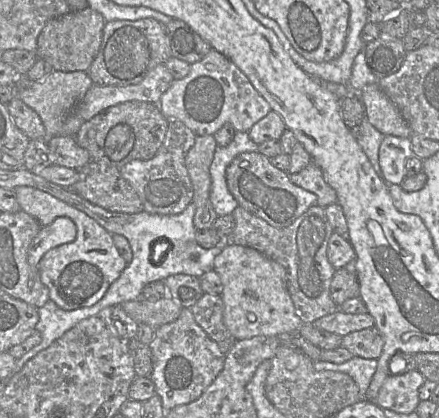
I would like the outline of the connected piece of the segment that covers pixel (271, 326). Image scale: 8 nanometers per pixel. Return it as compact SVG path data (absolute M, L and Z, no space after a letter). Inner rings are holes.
M225 245L214 259L215 272L223 283L224 324L236 340L255 336L290 336L302 326L287 287L282 265L258 250L241 245Z

